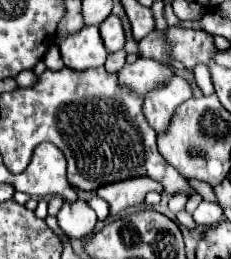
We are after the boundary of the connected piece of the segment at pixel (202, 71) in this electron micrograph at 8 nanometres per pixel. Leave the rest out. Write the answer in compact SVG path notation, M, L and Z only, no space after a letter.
M200 64L194 69L194 76L197 86L201 89L205 96L214 93L214 87L211 80L211 75L206 65Z

